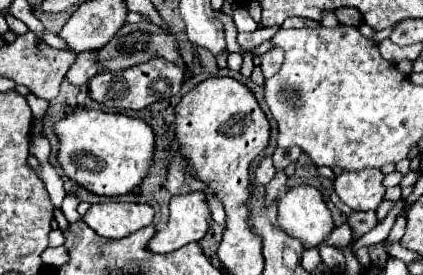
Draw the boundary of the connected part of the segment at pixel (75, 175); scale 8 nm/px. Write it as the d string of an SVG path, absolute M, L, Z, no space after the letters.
M76 107L72 115L54 123L54 133L58 137L56 161L74 183L94 195L118 197L132 191L152 163L154 133L142 119Z

